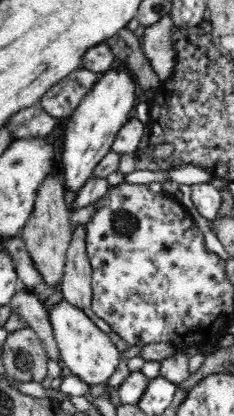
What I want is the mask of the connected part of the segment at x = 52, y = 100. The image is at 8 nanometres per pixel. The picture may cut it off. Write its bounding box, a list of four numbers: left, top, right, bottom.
[40,67,100,121]

